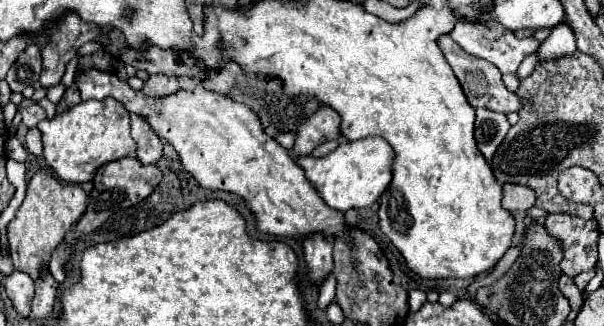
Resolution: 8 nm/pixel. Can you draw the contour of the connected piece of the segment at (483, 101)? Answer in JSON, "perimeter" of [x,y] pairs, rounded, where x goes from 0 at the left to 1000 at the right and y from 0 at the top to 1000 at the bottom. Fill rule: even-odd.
{"perimeter":[[[733,107],[727,138],[730,138],[730,156],[733,156],[740,193],[753,218],[753,230],[757,230],[763,267],[767,267],[767,285],[770,285],[773,310],[786,334],[790,328],[803,328],[803,334],[813,334],[813,340],[843,347],[843,340],[859,340],[866,328],[866,316],[856,304],[856,291],[836,273],[836,261],[829,248],[829,224],[823,218],[823,206],[816,206],[816,193],[800,187],[800,181],[790,181],[783,169],[773,169],[773,156],[763,156],[763,144],[743,107]]]}

